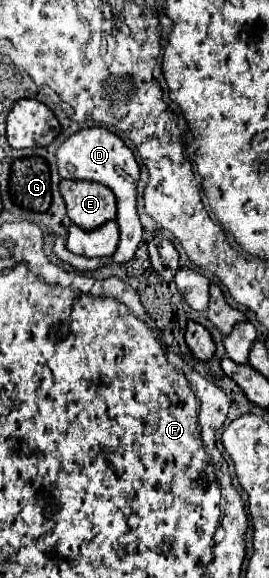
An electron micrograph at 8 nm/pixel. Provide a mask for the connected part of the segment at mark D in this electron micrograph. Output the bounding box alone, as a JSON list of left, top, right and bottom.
[54,126,142,272]

